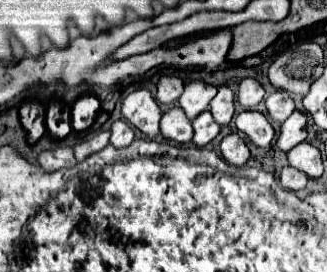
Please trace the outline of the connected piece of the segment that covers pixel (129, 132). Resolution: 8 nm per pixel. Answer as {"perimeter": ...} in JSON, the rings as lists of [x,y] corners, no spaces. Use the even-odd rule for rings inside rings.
{"perimeter":[[[115,121],[115,123],[113,123],[109,143],[111,143],[115,149],[123,149],[123,147],[131,145],[133,139],[135,139],[135,133],[133,133],[133,129],[131,129],[125,121]]]}

